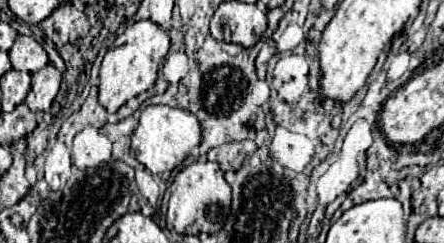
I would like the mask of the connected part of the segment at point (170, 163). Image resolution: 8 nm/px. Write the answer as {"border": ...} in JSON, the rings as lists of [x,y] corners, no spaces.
{"border":[[[149,105],[139,117],[139,125],[131,137],[131,155],[151,173],[163,173],[179,167],[183,159],[201,143],[201,127],[195,115],[179,107]]]}

